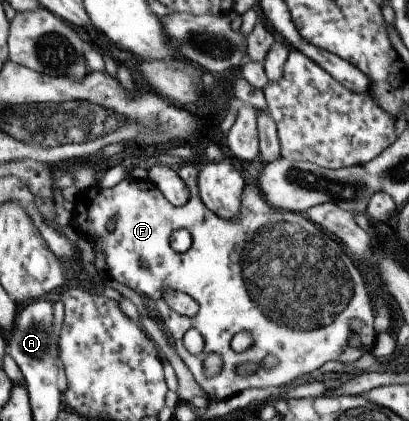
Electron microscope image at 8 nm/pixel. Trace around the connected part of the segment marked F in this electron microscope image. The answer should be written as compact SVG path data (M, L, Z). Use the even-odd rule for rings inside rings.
M193 161L186 163L181 168L178 168L180 177L188 184L191 191L191 198L189 199L189 202L183 206L175 206L169 199L166 199L166 196L162 193L161 188L149 179L146 181L139 180L138 178L131 179L131 181L122 180L120 183L117 183L110 188L97 186L81 190L74 200L74 210L72 212L70 224L75 228L75 231L78 232L81 237L86 237L86 239L101 248L107 261L106 273L109 278L124 284L135 292L138 292L138 294L140 296L144 296L145 299L149 298L155 302L160 315L163 317L166 327L168 327L173 339L175 340L176 352L182 359L183 363L188 367L189 371L193 374L195 381L198 385L200 385L201 389L204 390L206 395L208 395L208 399L218 401L222 401L222 399L230 399L230 397L234 397L236 393L240 393L240 391L244 391L244 389L248 389L248 387L260 387L261 389L266 389L267 387L282 387L282 385L291 384L291 381L298 379L298 377L310 375L311 371L314 371L314 369L320 369L326 361L338 361L338 363L350 365L350 363L354 363L358 357L362 357L362 351L370 349L370 345L372 345L376 339L374 329L372 329L372 319L374 319L374 315L372 315L372 305L370 305L370 299L368 299L368 295L366 295L366 291L364 291L362 277L360 277L360 273L356 271L356 267L352 265L352 261L344 255L344 251L340 249L340 245L338 245L334 239L330 239L330 237L324 233L324 230L320 229L320 226L316 222L309 220L304 214L289 212L271 206L263 196L262 190L255 182L246 184L245 198L243 199L243 206L241 212L239 213L239 217L235 220L222 219L221 216L216 215L216 213L214 213L201 198L197 183L198 174L200 172L201 171L197 163ZM112 218L117 219L117 228L114 231L110 231L108 229L108 224ZM184 228L191 234L192 244L186 252L178 253L172 249L172 245L170 245L170 237L172 237L172 233L174 233L174 231ZM165 287L168 290L188 294L190 297L196 299L196 301L199 301L201 307L199 312L195 316L190 317L174 311L174 309L172 309L170 304L166 301L165 293L167 291L165 290ZM352 317L358 317L358 319L362 321L362 327L360 327L360 331L358 331L358 337L361 342L361 346L359 347L348 347L348 337L350 337L350 333L352 333L352 331L348 329L348 321L350 321ZM192 328L198 329L205 339L206 347L204 348L204 351L198 355L192 355L192 353L186 349L184 343L184 336ZM243 331L250 331L250 333L253 333L255 342L248 351L238 353L237 351L234 351L234 348L231 346L231 341L237 333ZM210 353L219 353L225 361L222 373L211 378L209 378L205 372L205 359L208 355L210 355ZM266 355L273 355L279 359L279 363L272 370L267 371L266 369L258 367L253 374L240 375L240 373L238 373L238 367L240 367L240 365L244 365L244 363L256 363L256 365L259 366L260 363L264 361L264 357L266 357Z

